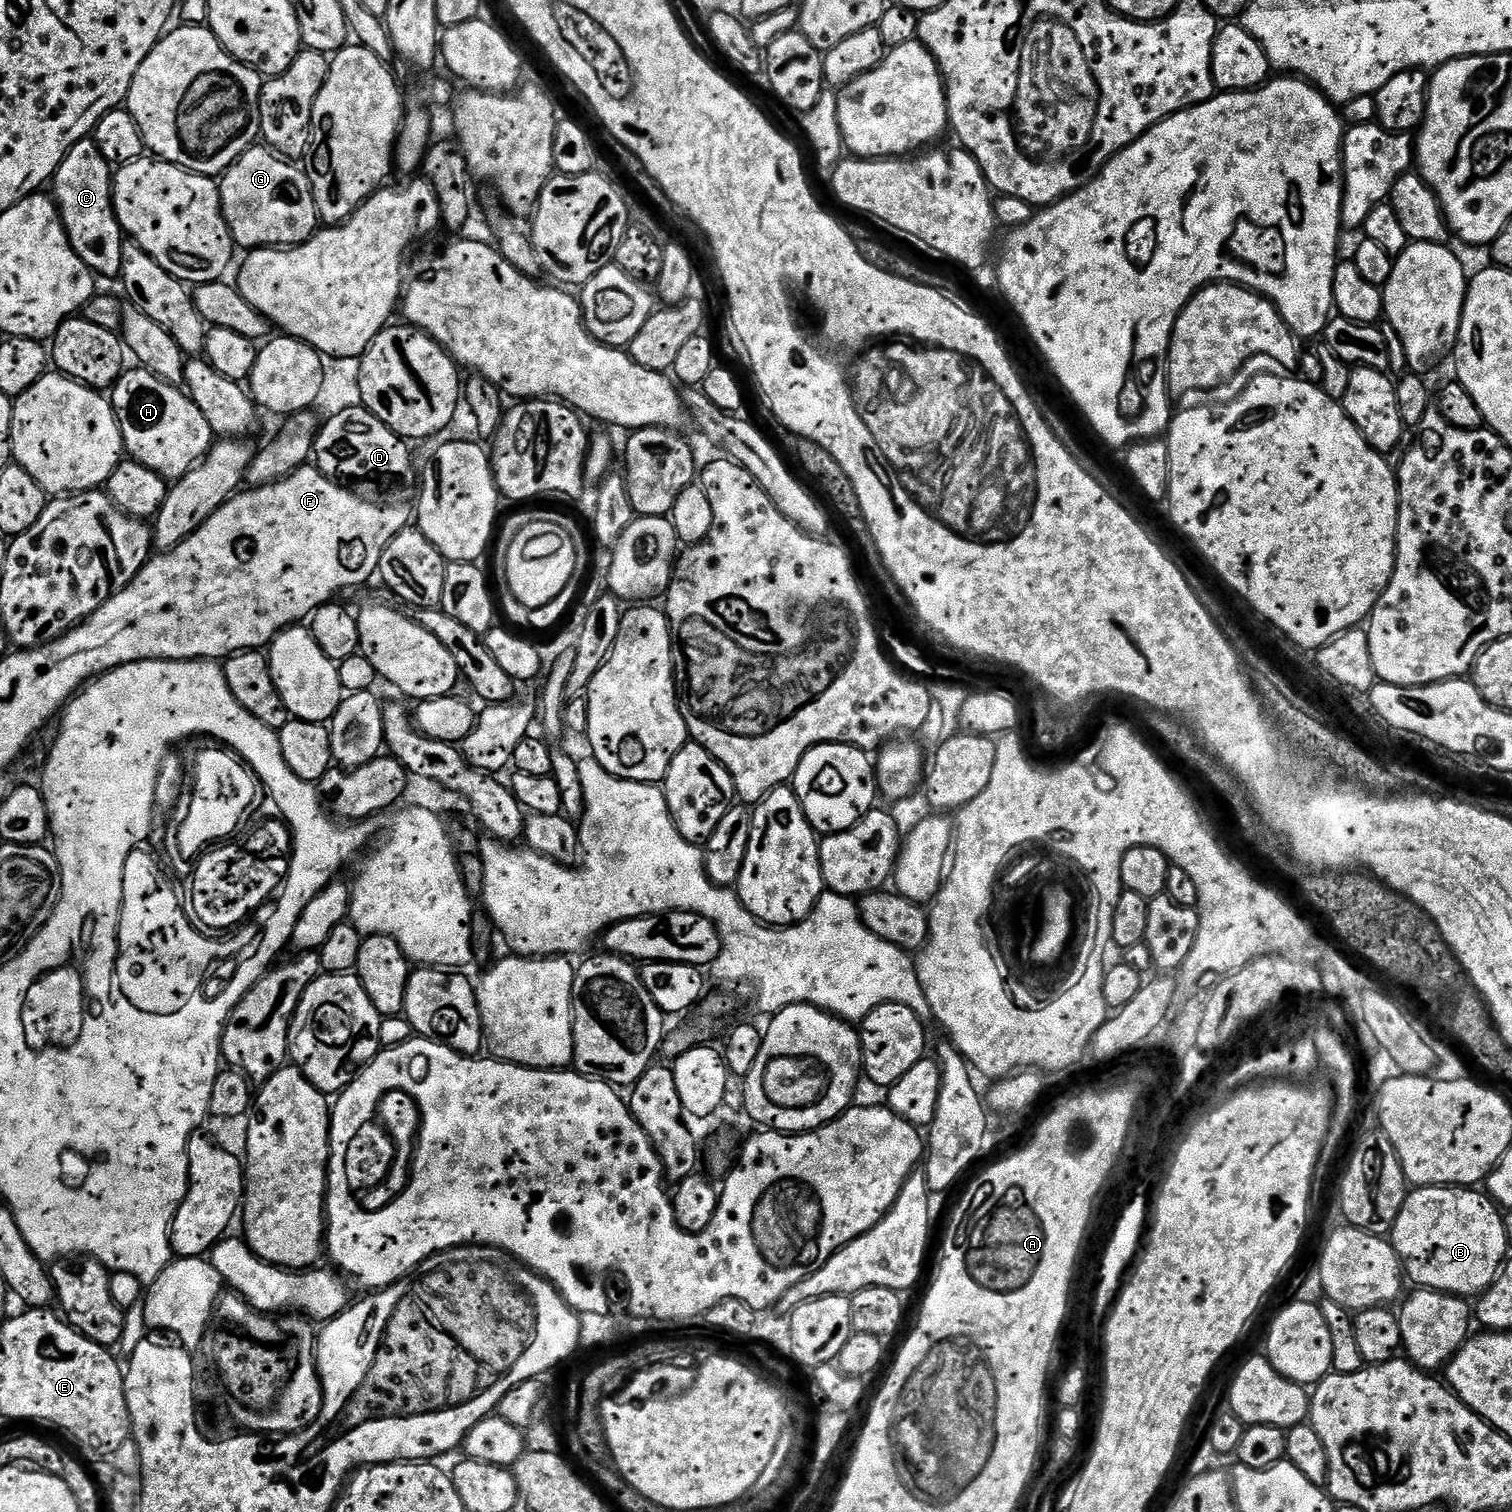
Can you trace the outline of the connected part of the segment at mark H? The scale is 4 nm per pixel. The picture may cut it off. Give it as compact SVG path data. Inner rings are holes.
M132 366L121 372L110 389L110 399L124 439L125 453L142 466L154 470L154 474L163 480L180 480L203 461L214 443L210 422L206 422L202 410L187 391L168 384L142 367Z

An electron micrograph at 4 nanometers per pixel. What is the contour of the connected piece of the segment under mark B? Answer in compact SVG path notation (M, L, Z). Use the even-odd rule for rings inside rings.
M1445 1186L1442 1188L1416 1188L1409 1191L1408 1197L1404 1200L1402 1210L1398 1214L1398 1218L1394 1222L1390 1233L1390 1243L1394 1251L1400 1255L1402 1261L1402 1271L1409 1281L1412 1280L1424 1290L1431 1290L1434 1292L1449 1292L1452 1296L1459 1296L1461 1298L1476 1298L1480 1293L1487 1290L1493 1282L1496 1281L1496 1276L1500 1273L1501 1268L1504 1267L1504 1261L1509 1259L1510 1242L1506 1238L1506 1226L1504 1225L1504 1216L1501 1209L1498 1207L1495 1200L1491 1196L1485 1194L1483 1191L1477 1190L1472 1186Z

